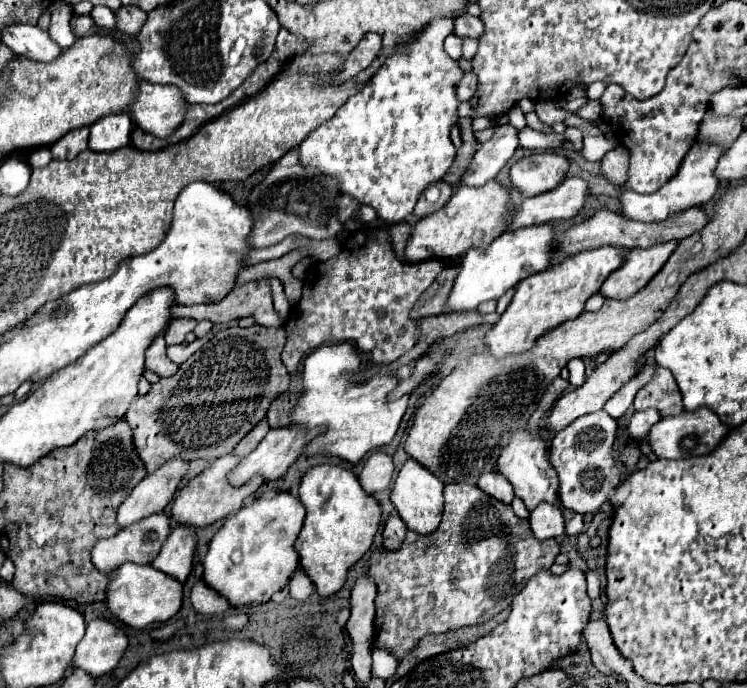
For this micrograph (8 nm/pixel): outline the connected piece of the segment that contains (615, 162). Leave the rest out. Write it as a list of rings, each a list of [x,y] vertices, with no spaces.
[[[618,146],[610,152],[604,154],[604,158],[600,160],[602,166],[602,174],[604,178],[614,184],[616,188],[624,186],[628,182],[628,168],[630,168],[630,152],[626,152],[626,148]]]

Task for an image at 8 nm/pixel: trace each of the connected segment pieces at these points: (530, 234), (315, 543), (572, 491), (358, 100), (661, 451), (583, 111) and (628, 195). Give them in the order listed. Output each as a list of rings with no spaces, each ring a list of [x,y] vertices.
[[[540,224],[530,228],[518,228],[516,232],[500,234],[490,246],[480,250],[468,250],[462,258],[460,272],[454,280],[450,296],[446,300],[444,312],[470,312],[486,300],[498,300],[506,290],[514,288],[522,278],[542,272],[550,266],[550,244],[552,226]]]
[[[332,464],[310,468],[302,476],[298,498],[306,508],[306,518],[294,548],[300,556],[300,568],[310,576],[316,592],[326,598],[342,588],[348,568],[372,546],[382,510],[378,502],[362,490],[350,470]]]
[[[598,410],[580,416],[574,420],[574,424],[568,424],[552,438],[550,462],[554,464],[560,478],[558,498],[564,508],[578,514],[590,514],[608,502],[608,498],[616,492],[622,476],[622,464],[614,456],[614,434],[614,418],[610,418],[610,414],[604,410]]]
[[[436,16],[434,20],[430,20],[430,24],[426,24],[424,30],[420,30],[420,32],[416,32],[416,34],[410,34],[406,42],[398,44],[398,46],[392,50],[392,54],[390,54],[390,56],[386,58],[386,62],[378,68],[378,72],[376,72],[354,96],[350,96],[350,98],[346,100],[346,104],[340,106],[338,112],[336,112],[328,122],[324,122],[318,130],[312,130],[312,132],[302,140],[302,144],[298,146],[300,162],[302,162],[304,168],[318,170],[318,172],[326,172],[328,176],[332,176],[334,180],[338,180],[338,192],[340,192],[340,194],[352,196],[352,198],[356,198],[360,204],[372,206],[372,208],[376,210],[376,214],[378,214],[382,220],[386,220],[386,222],[402,222],[408,214],[412,214],[414,204],[416,204],[418,196],[424,192],[424,188],[430,186],[430,184],[434,184],[434,182],[438,182],[438,180],[446,174],[446,170],[450,168],[450,164],[452,164],[452,160],[454,160],[456,148],[454,148],[454,144],[452,144],[452,140],[450,140],[450,126],[458,122],[456,106],[458,106],[460,102],[458,102],[458,98],[456,98],[454,86],[456,86],[456,82],[460,80],[462,70],[460,70],[458,62],[452,60],[452,58],[444,52],[444,48],[442,48],[444,38],[446,38],[448,34],[452,34],[452,30],[454,30],[454,22],[452,22],[450,16]]]
[[[700,408],[696,412],[682,412],[678,416],[662,418],[658,424],[652,426],[648,434],[648,442],[652,444],[652,450],[658,454],[658,458],[690,458],[690,456],[704,456],[710,454],[728,434],[728,426],[720,422],[720,418],[710,408]]]
[[[590,100],[588,104],[584,104],[578,112],[574,112],[576,116],[580,116],[580,118],[586,118],[586,120],[592,120],[592,122],[598,122],[600,126],[604,126],[604,122],[602,122],[602,108],[600,108],[600,104],[598,104],[598,100]]]
[[[698,144],[684,156],[676,176],[672,176],[666,182],[666,186],[662,186],[658,192],[640,194],[640,192],[634,192],[632,188],[622,188],[622,192],[618,196],[620,206],[622,206],[622,216],[628,216],[630,220],[640,220],[640,222],[658,222],[658,220],[664,220],[686,208],[708,202],[720,184],[718,178],[714,176],[714,168],[718,164],[720,154],[722,154],[722,148],[718,148],[718,146]]]

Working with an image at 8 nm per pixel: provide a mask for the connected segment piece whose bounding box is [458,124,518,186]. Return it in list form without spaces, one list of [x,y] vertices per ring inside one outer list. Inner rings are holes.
[[[510,124],[496,128],[494,136],[484,142],[470,160],[468,170],[466,174],[462,174],[458,186],[484,186],[502,170],[502,166],[512,158],[516,148],[516,128]]]

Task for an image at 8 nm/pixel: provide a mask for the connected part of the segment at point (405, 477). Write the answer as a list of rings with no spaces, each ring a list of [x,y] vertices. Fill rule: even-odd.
[[[408,458],[406,464],[398,472],[398,478],[394,482],[390,498],[392,498],[392,504],[396,506],[400,518],[406,522],[408,528],[412,528],[420,534],[430,534],[438,528],[440,518],[442,518],[442,506],[444,506],[442,490],[444,490],[444,484],[430,470],[426,470],[416,460]]]

